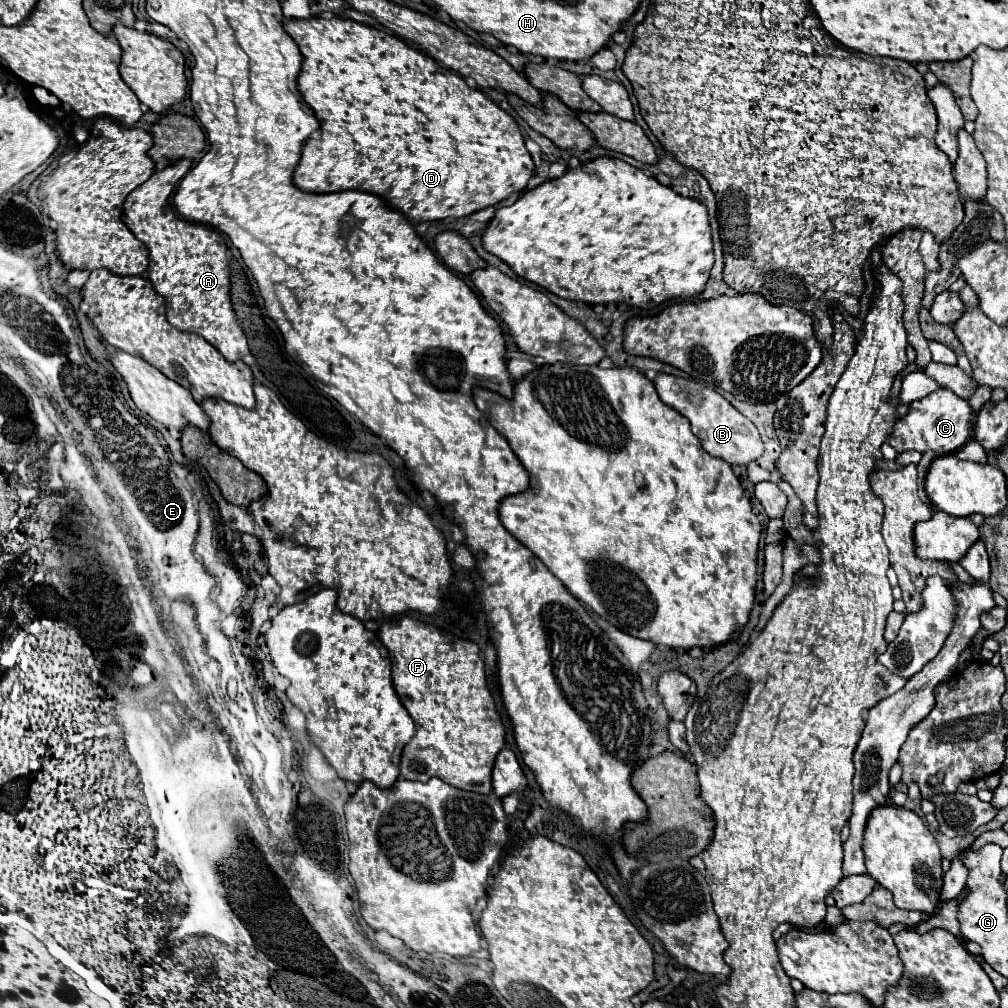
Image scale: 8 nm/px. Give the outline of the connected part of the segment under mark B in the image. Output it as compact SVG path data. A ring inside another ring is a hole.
M664 373L656 375L654 385L660 399L690 421L692 433L700 439L702 449L708 455L726 459L726 463L730 465L748 465L764 453L764 443L758 435L758 429L744 415L740 415L718 391L704 387L692 379L664 375Z

